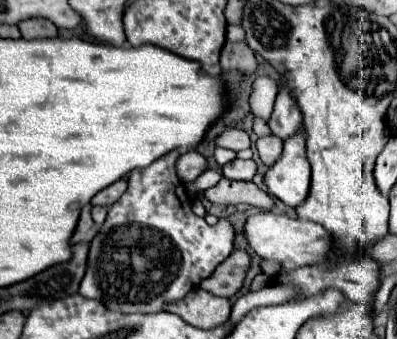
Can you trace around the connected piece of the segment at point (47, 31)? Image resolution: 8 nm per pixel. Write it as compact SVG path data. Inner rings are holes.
M27 19L19 23L23 39L53 39L57 37L57 27L45 19Z

